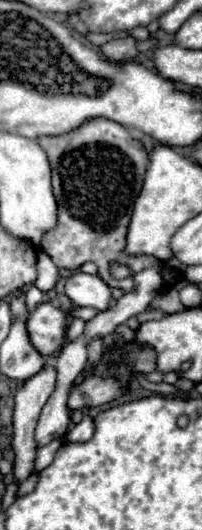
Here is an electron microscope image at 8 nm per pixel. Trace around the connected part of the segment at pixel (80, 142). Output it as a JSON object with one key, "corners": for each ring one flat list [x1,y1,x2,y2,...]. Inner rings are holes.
{"corners":[[105,118,89,120,81,128,63,136,41,136,37,142,49,156,53,168,53,194,59,206,59,222,55,230,47,232,41,240,41,250,55,262,55,266,75,270,85,262,93,262,105,284,123,292,133,290,133,276,115,280,109,274,109,262,115,260,127,264,133,274,157,266,163,276,163,286,175,286,181,278,179,270,169,268,155,256,133,256,125,252,133,204,143,188,149,164,149,154,143,144,135,140,125,126]]}

